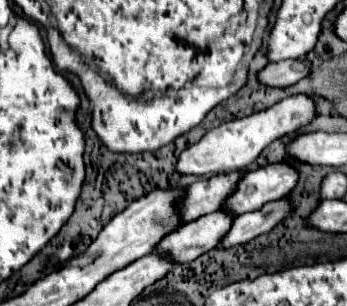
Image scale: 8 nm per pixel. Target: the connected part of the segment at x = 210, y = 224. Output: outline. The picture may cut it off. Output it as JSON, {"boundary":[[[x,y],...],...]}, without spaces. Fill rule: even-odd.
{"boundary":[[[218,210],[208,216],[202,216],[200,220],[194,220],[192,224],[180,226],[176,232],[170,232],[164,236],[156,248],[154,254],[170,254],[174,264],[186,264],[196,260],[200,254],[210,252],[218,246],[220,236],[228,232],[228,226],[232,224],[232,216]]]}

